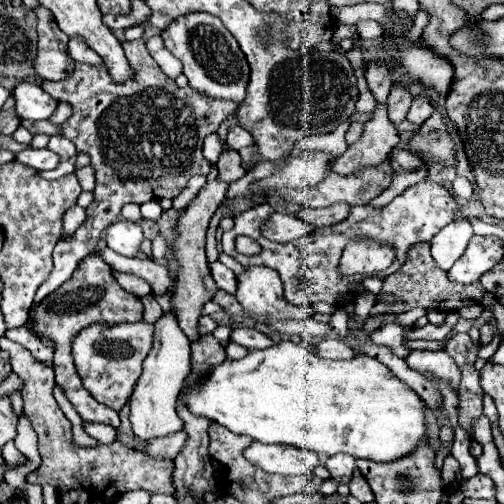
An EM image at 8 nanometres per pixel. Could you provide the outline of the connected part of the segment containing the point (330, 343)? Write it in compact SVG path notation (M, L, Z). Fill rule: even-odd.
M326 338L318 342L316 352L322 358L330 358L330 360L352 360L356 356L350 346L346 346L342 340L336 340L336 338Z

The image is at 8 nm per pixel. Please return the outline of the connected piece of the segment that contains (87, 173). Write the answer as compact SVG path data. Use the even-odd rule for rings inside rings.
M90 166L76 168L76 176L78 176L78 182L80 182L82 190L92 190L94 188L94 170Z

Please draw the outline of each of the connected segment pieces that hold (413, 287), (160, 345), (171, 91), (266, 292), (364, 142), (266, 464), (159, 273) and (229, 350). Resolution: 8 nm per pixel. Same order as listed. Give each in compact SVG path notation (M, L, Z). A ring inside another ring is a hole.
M418 242L410 248L408 252L408 260L404 262L404 266L388 276L388 282L384 278L384 288L382 292L386 294L394 294L402 306L388 306L388 304L382 304L382 302L376 302L374 304L374 314L370 316L380 316L380 312L406 312L410 308L426 308L426 310L444 310L444 312L456 312L460 310L462 306L470 306L470 304L476 304L482 300L484 296L484 288L480 282L476 284L454 284L454 282L448 282L446 278L446 272L440 270L434 262L434 258L430 256L430 244L428 242Z
M172 310L166 312L154 326L156 326L154 346L144 360L142 376L130 398L132 432L140 442L148 442L184 428L184 422L176 412L176 400L178 400L180 386L190 372L190 340L180 330Z
M142 38L124 42L124 52L126 52L130 68L134 72L132 80L126 80L124 84L116 84L116 80L112 80L106 64L92 66L92 64L84 64L84 62L76 62L74 74L70 78L66 78L62 82L42 80L42 84L40 84L56 102L68 102L72 106L70 118L64 124L60 124L60 134L64 138L72 140L78 150L84 150L92 156L92 168L96 170L96 188L94 188L94 202L86 208L86 222L70 238L64 238L56 244L54 270L48 276L48 280L38 288L32 310L36 308L36 304L42 298L46 298L50 292L54 292L60 284L64 284L72 276L72 272L76 270L78 262L84 256L94 252L102 232L118 220L124 204L128 204L128 202L144 204L148 200L158 200L158 198L176 198L186 188L186 184L192 176L206 176L210 172L212 164L208 160L204 160L204 156L202 156L204 138L208 134L216 132L220 122L226 116L230 116L232 110L238 108L238 104L202 96L196 90L192 90L190 86L184 86L184 88L176 86L176 82L170 80L160 70L160 66L152 60L152 56L148 54L146 42Z
M246 266L244 272L236 276L236 280L238 280L236 288L238 302L254 314L268 314L276 320L286 318L308 320L314 314L312 306L294 306L284 302L282 280L272 268Z
M376 104L372 118L364 122L364 132L360 140L346 148L342 156L334 160L334 166L338 174L352 174L362 166L376 166L386 160L388 152L400 142L398 130L388 120L388 108L386 104Z
M252 442L244 450L244 458L254 466L262 468L264 472L276 472L288 476L310 474L320 464L316 452L282 444L262 444L262 442Z
M110 248L100 250L100 254L114 270L130 272L134 276L144 278L150 284L152 294L156 294L156 296L172 294L172 290L176 288L176 278L170 274L170 270L162 264L156 264L150 258L124 258L124 256L118 256L116 252L112 252Z
M230 342L225 348L226 350L226 359L229 360L238 360L245 357L248 354L248 349L240 346L234 342Z

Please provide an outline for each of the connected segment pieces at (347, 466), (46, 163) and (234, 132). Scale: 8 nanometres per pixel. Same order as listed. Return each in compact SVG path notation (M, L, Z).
M330 456L324 464L330 472L330 478L348 484L352 478L352 472L356 468L356 458L352 456Z
M26 148L22 152L16 154L16 158L26 164L26 166L32 166L36 170L52 170L56 168L58 164L58 154L54 154L52 150L48 148L42 148L42 150L34 150L34 148Z
M234 126L234 128L230 128L230 130L228 130L228 146L230 146L230 148L240 150L240 148L250 146L250 144L254 144L252 134L248 134L244 128Z

